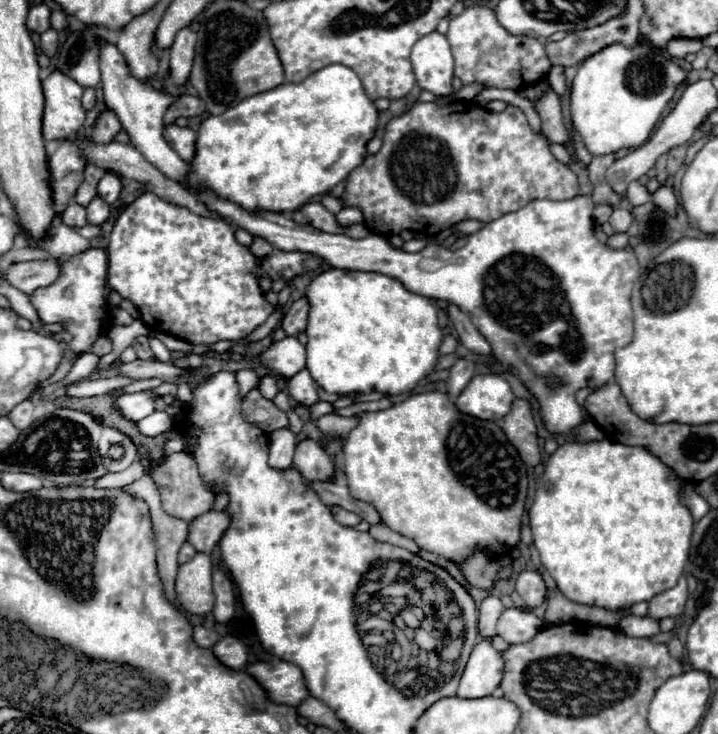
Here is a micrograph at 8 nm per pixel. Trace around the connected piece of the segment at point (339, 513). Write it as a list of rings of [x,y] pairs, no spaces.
[[[331,508],[331,510],[333,510],[333,518],[343,526],[357,526],[359,520],[361,520],[357,514],[351,514],[351,512],[343,510],[343,508]]]

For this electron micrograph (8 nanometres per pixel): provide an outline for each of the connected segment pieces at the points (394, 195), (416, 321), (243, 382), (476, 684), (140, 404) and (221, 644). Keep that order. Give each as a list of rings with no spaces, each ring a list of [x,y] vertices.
[[[417,100],[411,110],[387,122],[383,130],[381,150],[377,154],[369,154],[363,164],[347,176],[341,202],[345,208],[359,208],[363,212],[367,228],[375,234],[399,234],[401,230],[413,230],[423,236],[437,236],[441,230],[463,220],[493,222],[503,214],[523,208],[535,198],[567,200],[577,196],[577,192],[577,176],[571,172],[569,166],[561,164],[551,154],[547,138],[533,132],[525,114],[517,106],[507,106],[503,112],[489,112],[473,100],[457,100],[451,104]]]
[[[331,268],[319,274],[309,286],[307,294],[311,310],[307,334],[307,370],[313,380],[329,394],[357,394],[357,392],[381,392],[385,396],[399,396],[411,392],[419,380],[435,370],[439,360],[439,344],[443,332],[437,324],[437,310],[433,300],[413,294],[403,288],[395,278],[375,272],[353,272]]]
[[[245,368],[245,370],[239,370],[239,372],[237,372],[237,382],[239,382],[241,398],[243,398],[251,388],[255,388],[255,386],[259,384],[259,376],[257,376],[257,372],[255,372],[255,370]]]
[[[489,640],[473,646],[469,662],[459,682],[459,698],[483,698],[499,686],[503,678],[503,658]]]
[[[137,392],[137,394],[121,394],[117,400],[115,400],[115,408],[117,412],[121,412],[121,416],[125,416],[127,420],[133,420],[133,422],[139,422],[141,418],[149,416],[155,412],[155,406],[153,406],[153,394],[147,394],[147,392]]]
[[[225,636],[213,646],[213,654],[229,668],[243,670],[247,666],[247,650],[235,636]]]

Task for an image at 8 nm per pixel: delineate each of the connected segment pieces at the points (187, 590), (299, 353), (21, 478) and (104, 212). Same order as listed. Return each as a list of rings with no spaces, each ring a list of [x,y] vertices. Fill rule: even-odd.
[[[197,552],[189,562],[179,566],[175,592],[179,604],[189,614],[211,614],[215,596],[211,590],[211,560],[207,554]]]
[[[287,336],[267,348],[261,356],[261,364],[279,376],[291,378],[305,368],[305,346],[295,336]]]
[[[3,472],[1,484],[13,492],[29,492],[29,490],[39,490],[43,486],[43,480],[39,476],[29,476],[23,472]]]
[[[95,198],[89,206],[87,206],[87,222],[93,226],[101,226],[105,220],[109,218],[109,204],[103,198]]]

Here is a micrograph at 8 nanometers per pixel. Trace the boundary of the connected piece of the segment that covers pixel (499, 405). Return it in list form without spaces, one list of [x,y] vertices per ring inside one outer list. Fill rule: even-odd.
[[[477,374],[455,400],[455,406],[481,420],[503,418],[513,404],[515,396],[509,382],[501,374]]]

